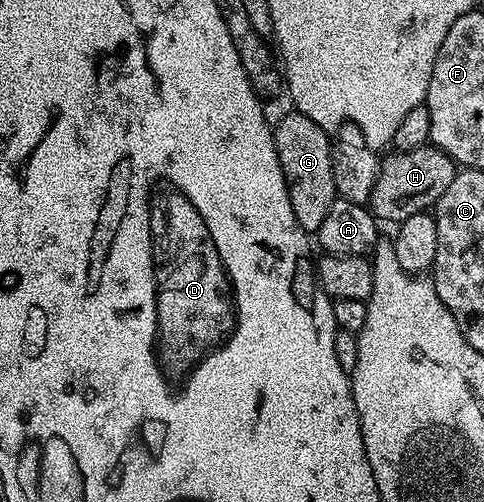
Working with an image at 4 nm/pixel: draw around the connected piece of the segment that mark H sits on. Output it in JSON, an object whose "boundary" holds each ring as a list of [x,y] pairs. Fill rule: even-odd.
{"boundary":[[[432,144],[424,145],[402,153],[390,152],[390,157],[380,162],[367,205],[378,222],[394,221],[400,223],[411,219],[411,215],[432,210],[437,200],[451,187],[451,179],[459,172],[456,161],[441,149],[434,149]]]}

